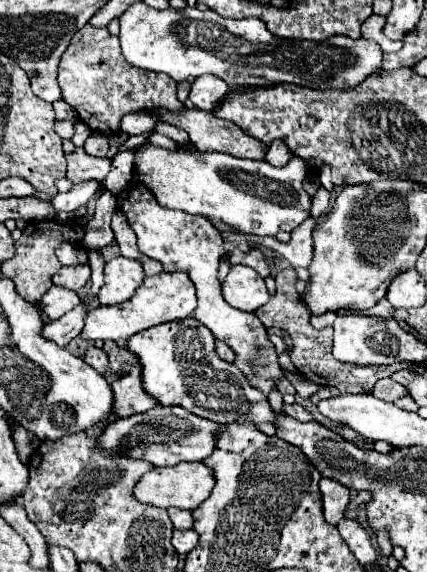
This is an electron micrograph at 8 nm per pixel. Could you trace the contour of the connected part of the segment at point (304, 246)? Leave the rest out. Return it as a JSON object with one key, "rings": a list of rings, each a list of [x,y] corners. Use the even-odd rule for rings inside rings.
{"rings":[[[308,217],[300,227],[292,231],[290,243],[278,243],[276,237],[256,237],[256,235],[244,235],[254,245],[264,245],[268,249],[274,249],[282,257],[290,261],[292,267],[308,267],[312,261],[312,229],[316,221]]]}

